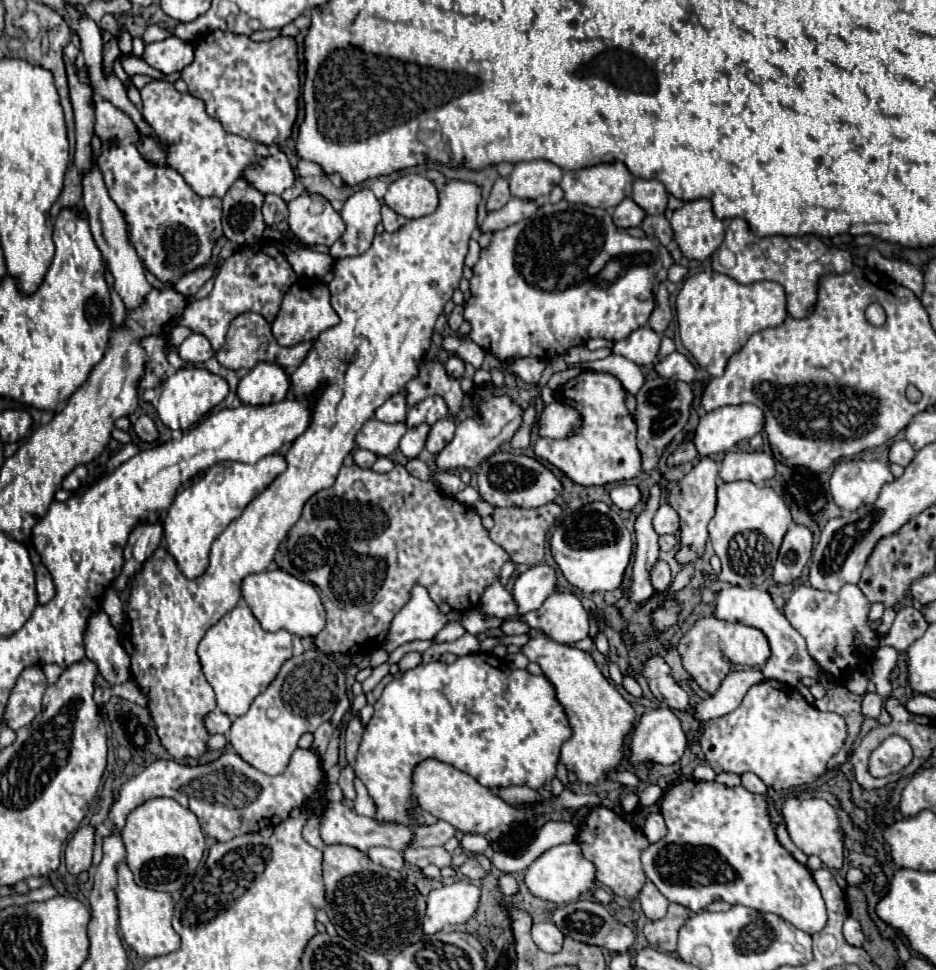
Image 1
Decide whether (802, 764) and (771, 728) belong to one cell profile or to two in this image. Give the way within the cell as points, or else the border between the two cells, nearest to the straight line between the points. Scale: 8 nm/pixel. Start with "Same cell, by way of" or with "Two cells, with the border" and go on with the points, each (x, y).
Same cell, by way of (805, 763), (801, 747)

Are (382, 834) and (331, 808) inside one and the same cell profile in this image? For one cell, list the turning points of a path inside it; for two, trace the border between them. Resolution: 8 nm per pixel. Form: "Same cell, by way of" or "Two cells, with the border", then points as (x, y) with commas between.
Same cell, by way of (354, 838)

